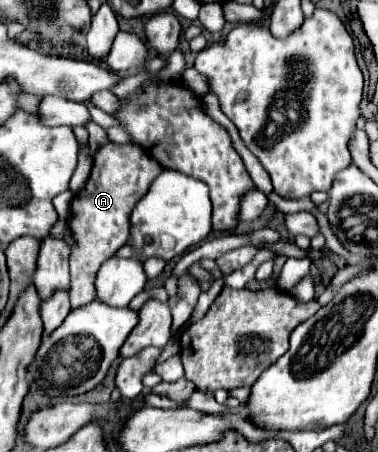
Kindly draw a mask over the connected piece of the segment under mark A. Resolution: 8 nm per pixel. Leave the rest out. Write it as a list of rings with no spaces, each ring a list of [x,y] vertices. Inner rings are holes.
[[[106,143],[98,149],[90,179],[74,195],[70,205],[72,217],[68,225],[78,243],[70,253],[70,303],[74,309],[94,301],[94,275],[100,265],[128,241],[128,217],[134,205],[148,193],[158,173],[162,173],[162,169],[132,143]]]

